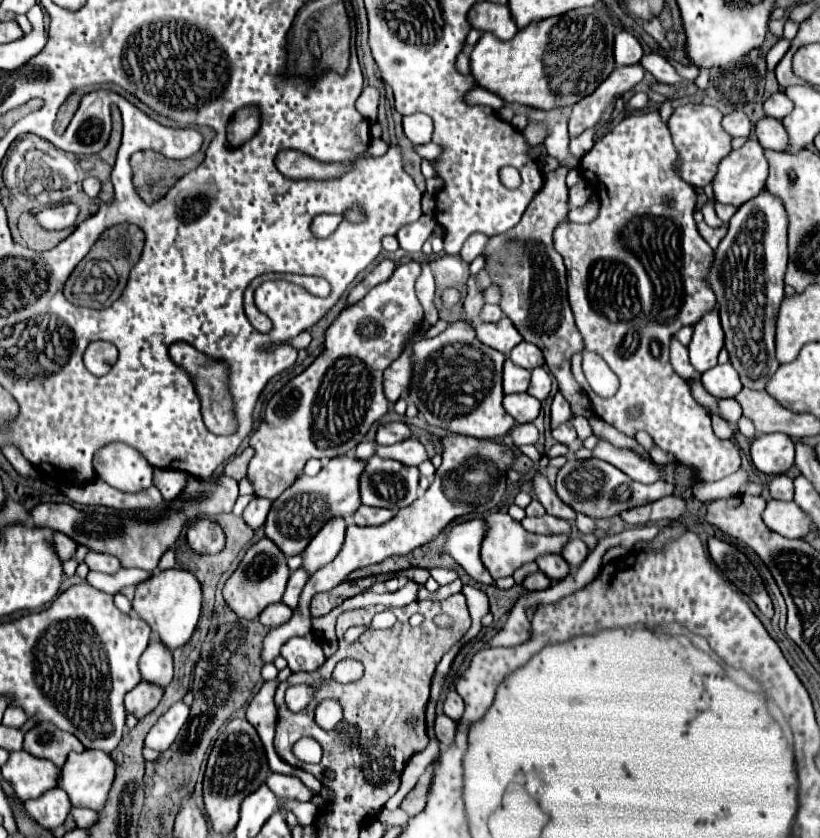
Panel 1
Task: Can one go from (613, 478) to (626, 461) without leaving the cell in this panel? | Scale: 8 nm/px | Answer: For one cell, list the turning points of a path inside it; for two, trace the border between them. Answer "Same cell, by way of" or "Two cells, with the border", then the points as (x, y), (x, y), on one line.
Two cells, with the border (593, 457), (609, 462), (636, 482), (648, 485), (655, 484), (660, 480)

